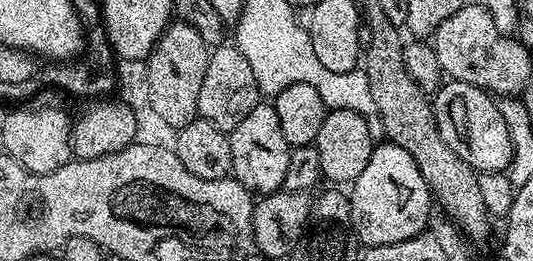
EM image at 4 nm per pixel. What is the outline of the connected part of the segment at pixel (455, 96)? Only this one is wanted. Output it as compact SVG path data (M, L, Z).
M447 79L434 90L433 97L435 97L433 108L437 119L437 131L441 131L441 139L445 139L445 143L449 143L449 147L453 147L453 151L457 151L461 159L465 159L465 163L469 163L479 173L510 170L513 149L509 139L509 127L501 115L496 98L488 90L479 89L473 83Z

